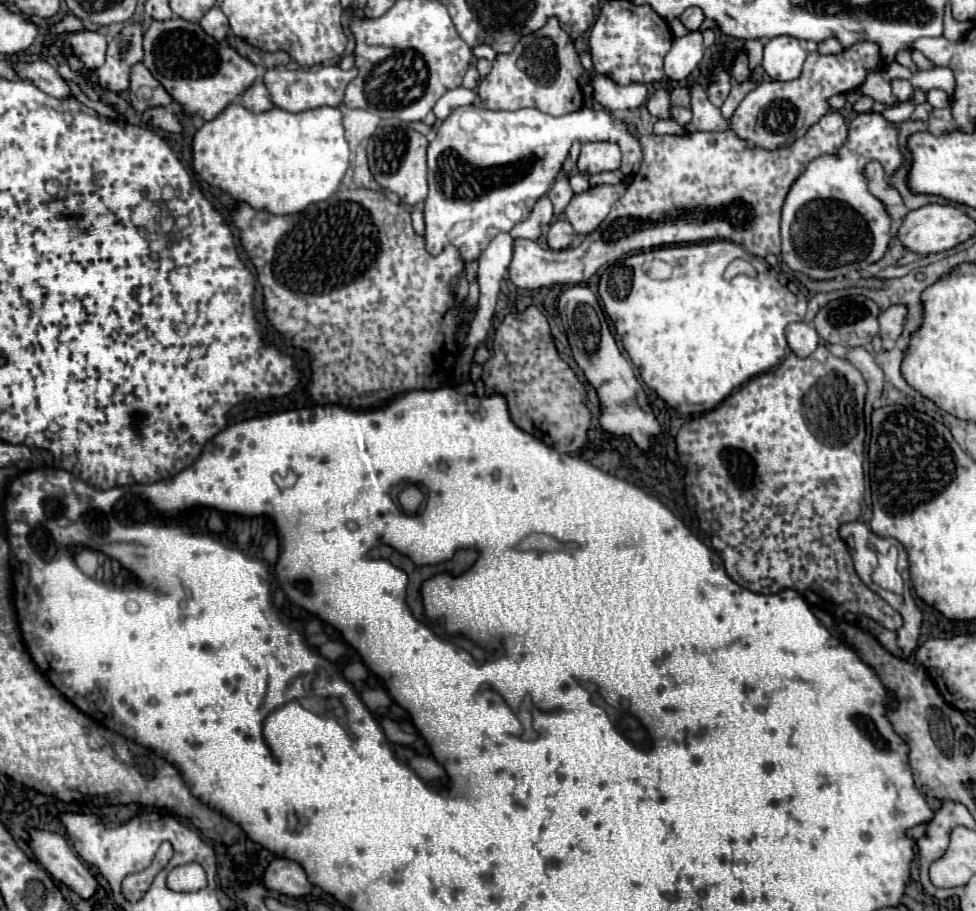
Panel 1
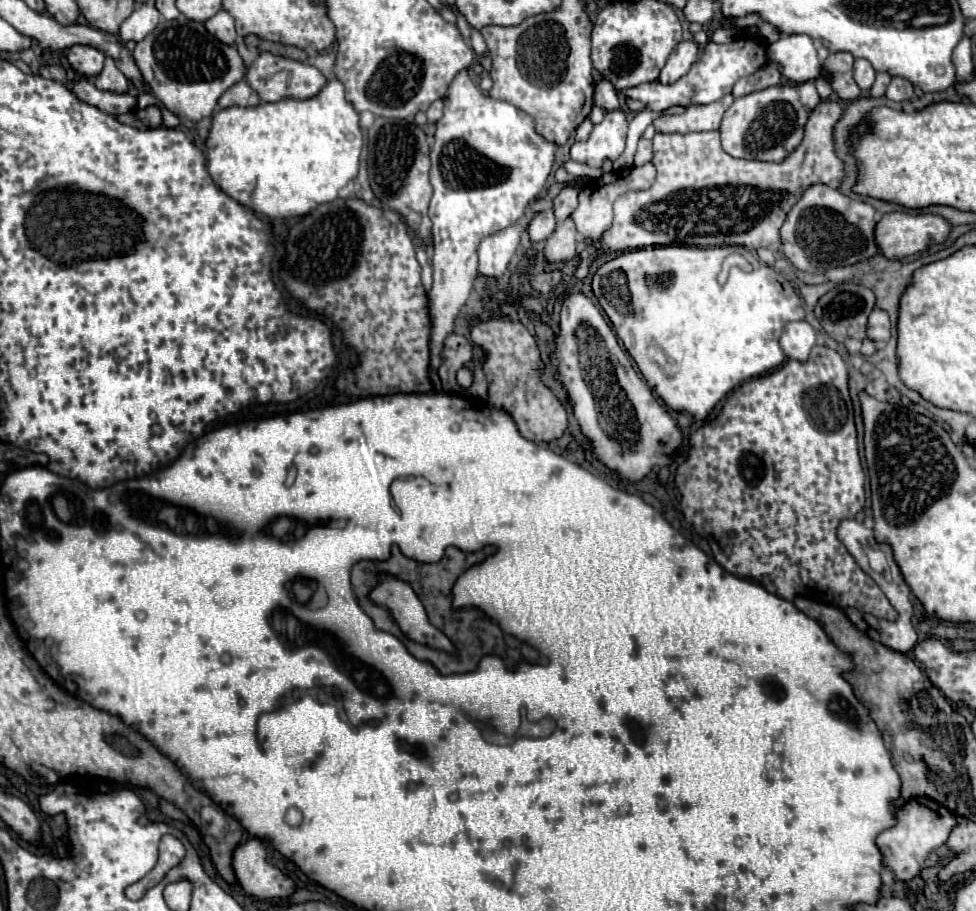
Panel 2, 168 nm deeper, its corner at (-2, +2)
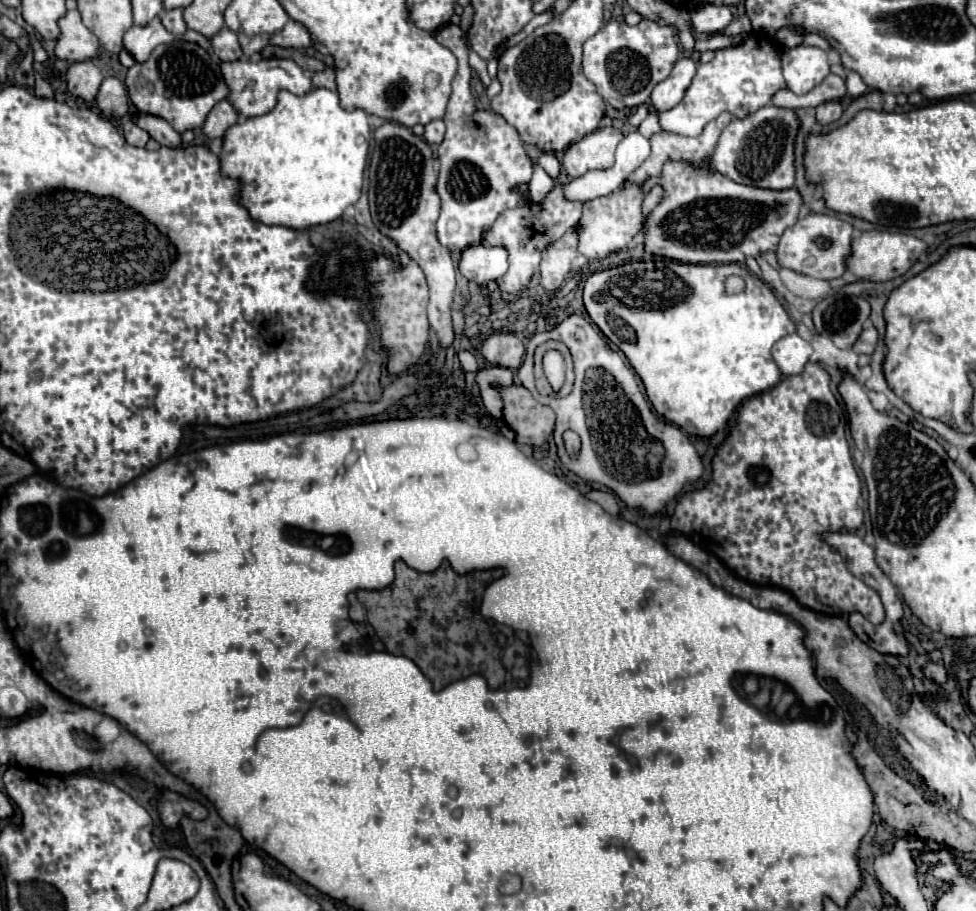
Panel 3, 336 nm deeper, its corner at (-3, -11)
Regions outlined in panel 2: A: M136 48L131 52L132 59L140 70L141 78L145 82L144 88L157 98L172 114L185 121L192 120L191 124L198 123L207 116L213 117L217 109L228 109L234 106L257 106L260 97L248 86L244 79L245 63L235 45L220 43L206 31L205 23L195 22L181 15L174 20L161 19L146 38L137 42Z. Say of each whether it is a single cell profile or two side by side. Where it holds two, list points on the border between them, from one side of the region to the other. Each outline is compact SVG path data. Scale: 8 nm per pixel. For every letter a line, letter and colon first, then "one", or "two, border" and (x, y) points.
A: two, border (243, 79), (234, 83), (219, 97), (216, 103), (217, 108)

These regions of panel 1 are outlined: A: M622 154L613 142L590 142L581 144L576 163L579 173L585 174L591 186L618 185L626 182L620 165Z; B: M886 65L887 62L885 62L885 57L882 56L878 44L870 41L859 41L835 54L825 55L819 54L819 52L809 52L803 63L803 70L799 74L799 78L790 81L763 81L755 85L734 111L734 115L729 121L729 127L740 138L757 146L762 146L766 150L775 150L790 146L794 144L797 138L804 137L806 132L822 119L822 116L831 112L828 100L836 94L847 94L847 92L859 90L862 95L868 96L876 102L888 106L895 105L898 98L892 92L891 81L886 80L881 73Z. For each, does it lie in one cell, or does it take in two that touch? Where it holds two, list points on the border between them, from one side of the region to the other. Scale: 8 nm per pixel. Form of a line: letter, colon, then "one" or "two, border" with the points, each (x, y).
A: two, border (619, 169), (603, 171), (587, 175)
B: two, border (880, 72), (874, 71), (857, 89)

